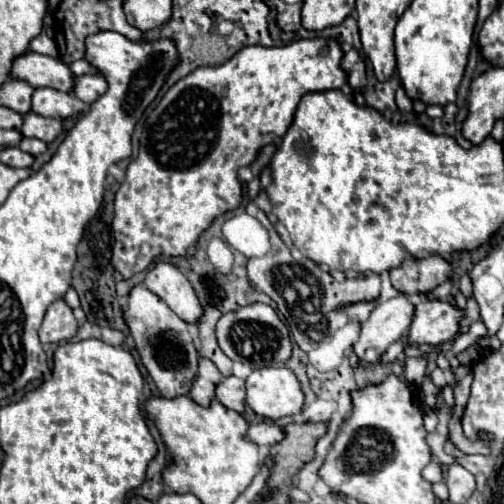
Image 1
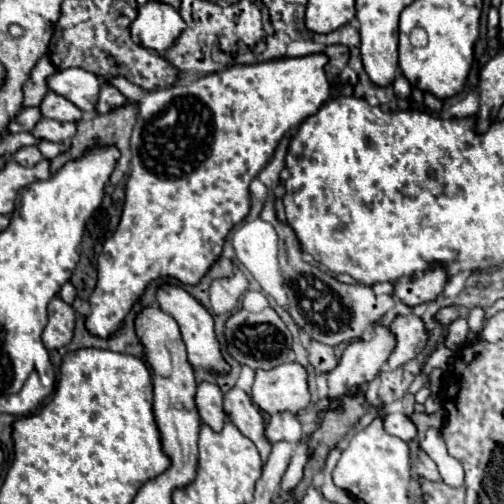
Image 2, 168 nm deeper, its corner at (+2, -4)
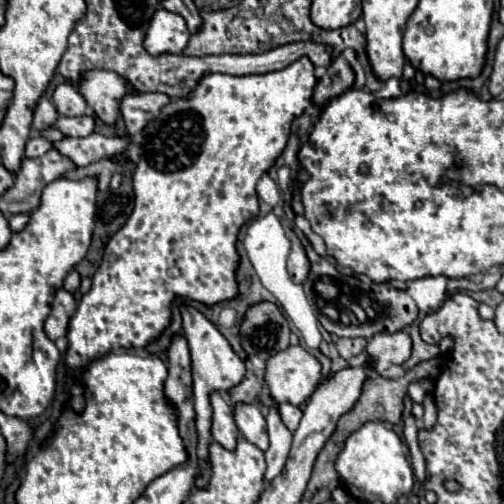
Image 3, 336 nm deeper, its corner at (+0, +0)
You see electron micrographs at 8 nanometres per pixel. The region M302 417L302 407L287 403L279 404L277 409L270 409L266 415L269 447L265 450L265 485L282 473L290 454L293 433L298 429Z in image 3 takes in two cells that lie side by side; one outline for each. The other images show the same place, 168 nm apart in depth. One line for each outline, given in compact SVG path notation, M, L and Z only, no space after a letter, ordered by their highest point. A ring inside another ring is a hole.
M283 403L278 405L277 410L286 428L294 433L294 431L298 429L298 425L300 425L300 421L303 417L302 407Z
M270 409L266 415L267 431L269 435L269 447L265 450L265 462L267 469L264 474L265 485L282 473L288 460L293 433L282 422L277 409Z

